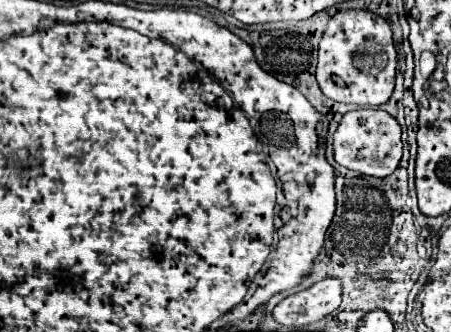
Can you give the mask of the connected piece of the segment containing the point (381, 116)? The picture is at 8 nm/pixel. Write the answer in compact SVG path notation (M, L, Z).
M357 109L343 115L333 135L333 157L339 165L371 177L391 175L401 159L401 127L383 109Z

